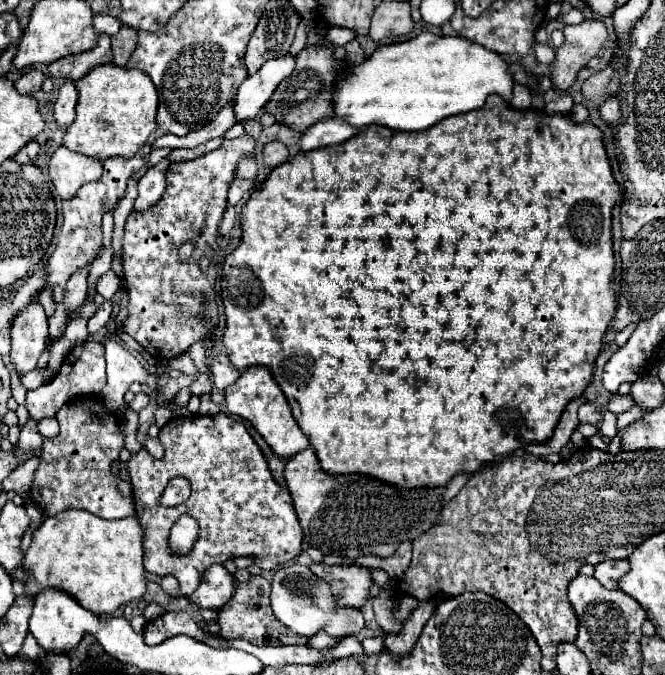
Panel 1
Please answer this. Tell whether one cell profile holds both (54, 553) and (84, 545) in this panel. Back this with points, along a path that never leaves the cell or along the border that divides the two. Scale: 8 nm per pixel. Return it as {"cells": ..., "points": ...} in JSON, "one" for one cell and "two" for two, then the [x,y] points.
{"cells":"one","points":[[55,555]]}

